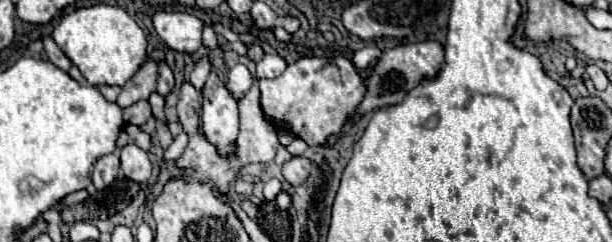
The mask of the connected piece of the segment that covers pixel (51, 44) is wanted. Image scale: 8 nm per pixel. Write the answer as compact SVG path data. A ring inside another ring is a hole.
M44 37L44 51L46 51L46 55L48 55L48 59L56 65L56 67L60 67L62 71L68 71L70 69L70 59L64 55L64 51L56 45L56 41L52 39L52 37Z

